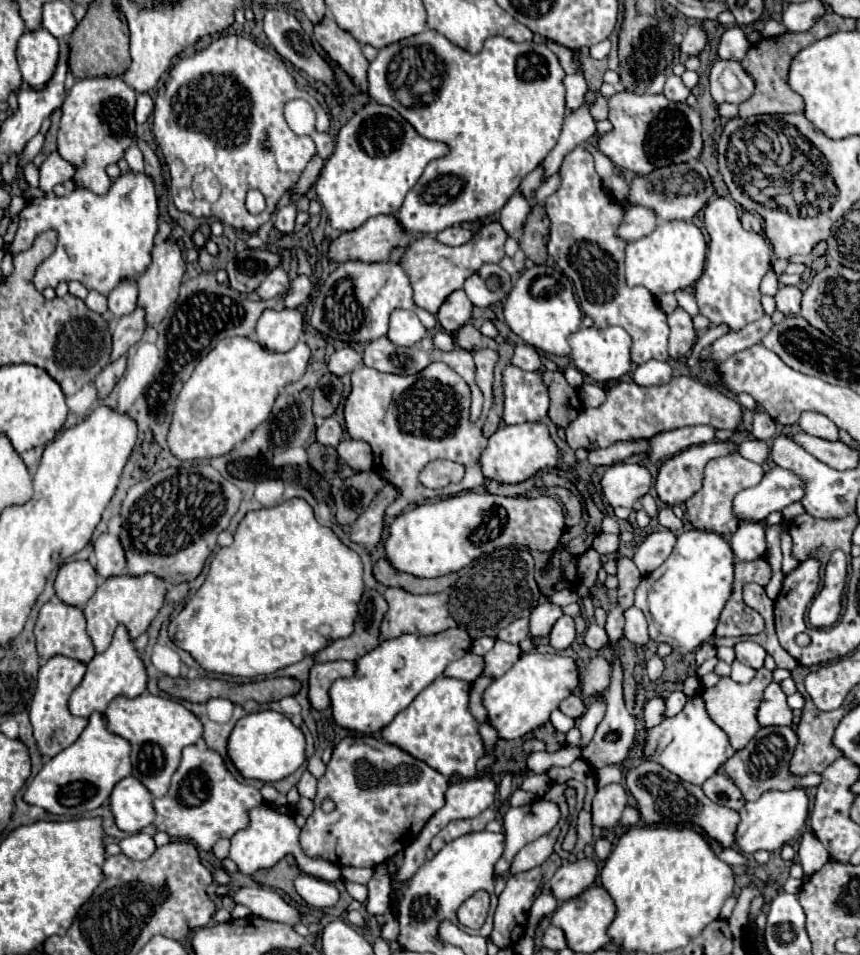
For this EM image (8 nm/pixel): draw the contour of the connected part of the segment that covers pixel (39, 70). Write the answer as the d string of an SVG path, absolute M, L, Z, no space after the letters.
M46 29L26 31L18 41L18 65L32 89L40 91L52 79L58 63L58 41Z

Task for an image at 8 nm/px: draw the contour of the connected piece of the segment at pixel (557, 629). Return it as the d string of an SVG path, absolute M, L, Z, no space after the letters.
M564 615L564 617L560 617L560 619L556 621L556 625L554 625L552 631L550 631L550 647L562 651L562 649L566 649L566 647L572 645L574 637L576 637L574 619L568 617L568 615Z

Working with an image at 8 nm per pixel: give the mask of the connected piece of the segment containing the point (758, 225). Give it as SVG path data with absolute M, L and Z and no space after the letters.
M744 211L742 217L740 217L740 221L742 221L742 227L744 227L744 229L754 231L754 233L762 233L762 221L760 221L760 217L758 217L756 213Z

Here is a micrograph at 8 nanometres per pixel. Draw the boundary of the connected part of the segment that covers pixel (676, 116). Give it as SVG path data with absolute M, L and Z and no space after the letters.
M620 91L608 99L610 123L614 129L600 137L600 153L610 157L616 167L634 171L636 175L652 173L660 165L680 165L694 161L704 149L702 117L696 107L668 101L664 95L638 95Z

